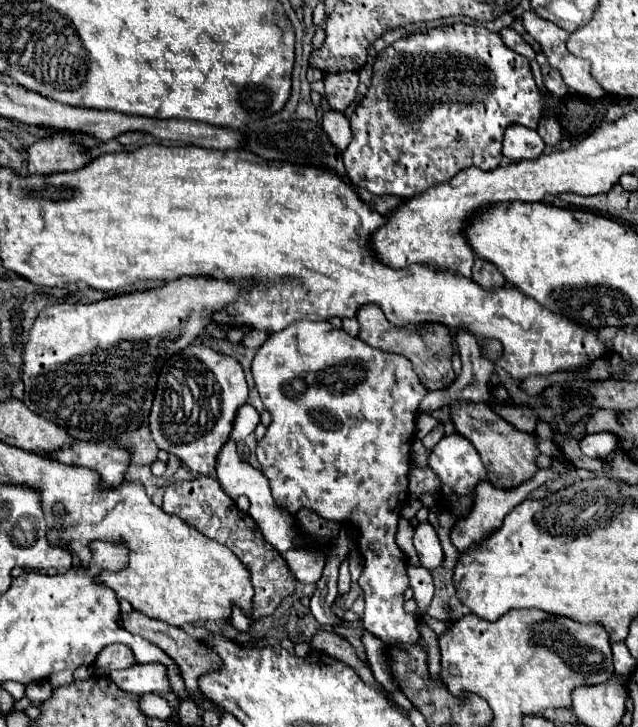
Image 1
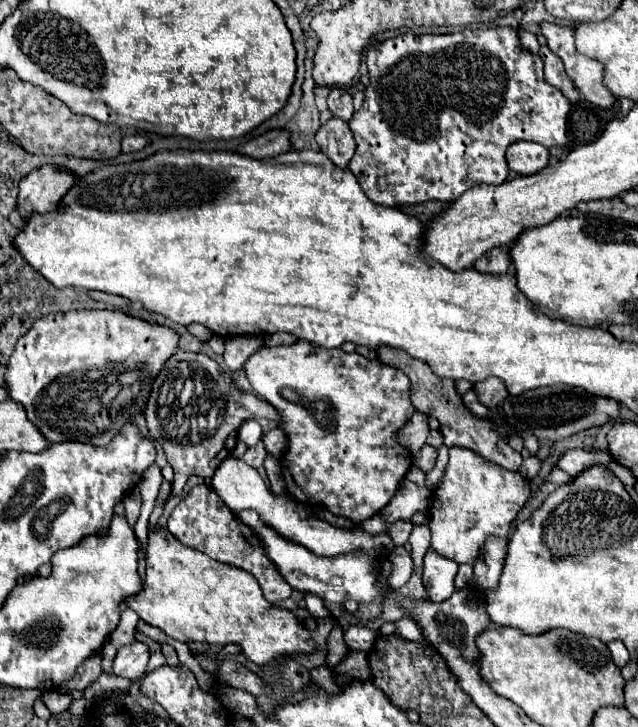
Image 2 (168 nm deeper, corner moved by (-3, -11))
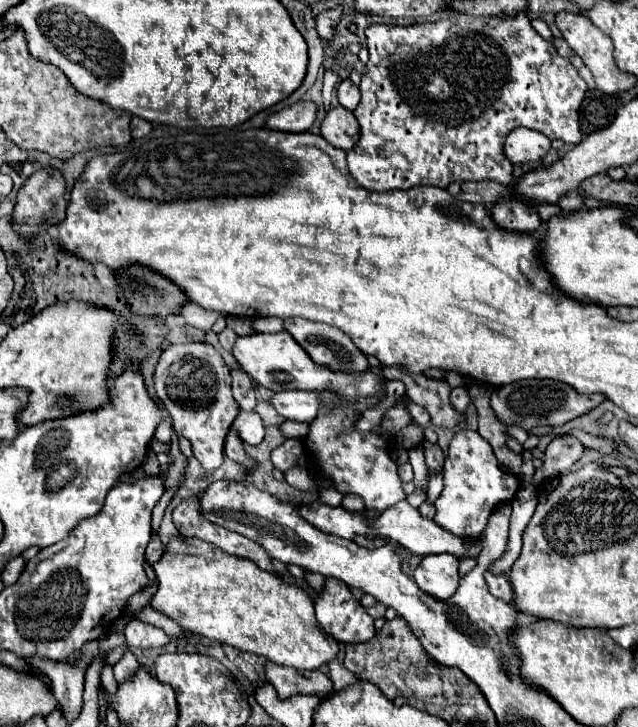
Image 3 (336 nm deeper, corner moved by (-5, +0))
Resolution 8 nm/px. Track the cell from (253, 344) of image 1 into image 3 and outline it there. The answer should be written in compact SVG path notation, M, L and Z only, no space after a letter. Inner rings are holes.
M289 317L285 319L285 331L289 331L295 341L317 361L335 371L365 371L369 367L365 355L355 347L355 343L337 327L315 323L307 319Z

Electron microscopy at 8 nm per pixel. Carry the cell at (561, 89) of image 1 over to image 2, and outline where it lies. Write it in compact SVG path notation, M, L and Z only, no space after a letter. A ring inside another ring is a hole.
M541 46L539 50L539 56L543 58L545 62L545 80L553 86L557 86L573 104L579 100L579 88L571 82L571 78L565 74L565 68L563 68L563 62L557 54L553 54L549 50L549 46Z

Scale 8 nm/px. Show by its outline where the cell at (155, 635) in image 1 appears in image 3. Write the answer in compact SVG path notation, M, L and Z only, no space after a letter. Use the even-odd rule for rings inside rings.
M267 663L265 677L267 677L267 683L275 687L279 699L287 699L297 693L303 693L303 695L317 693L321 697L327 697L329 693L333 693L333 685L329 677L321 671L299 671L293 667Z

